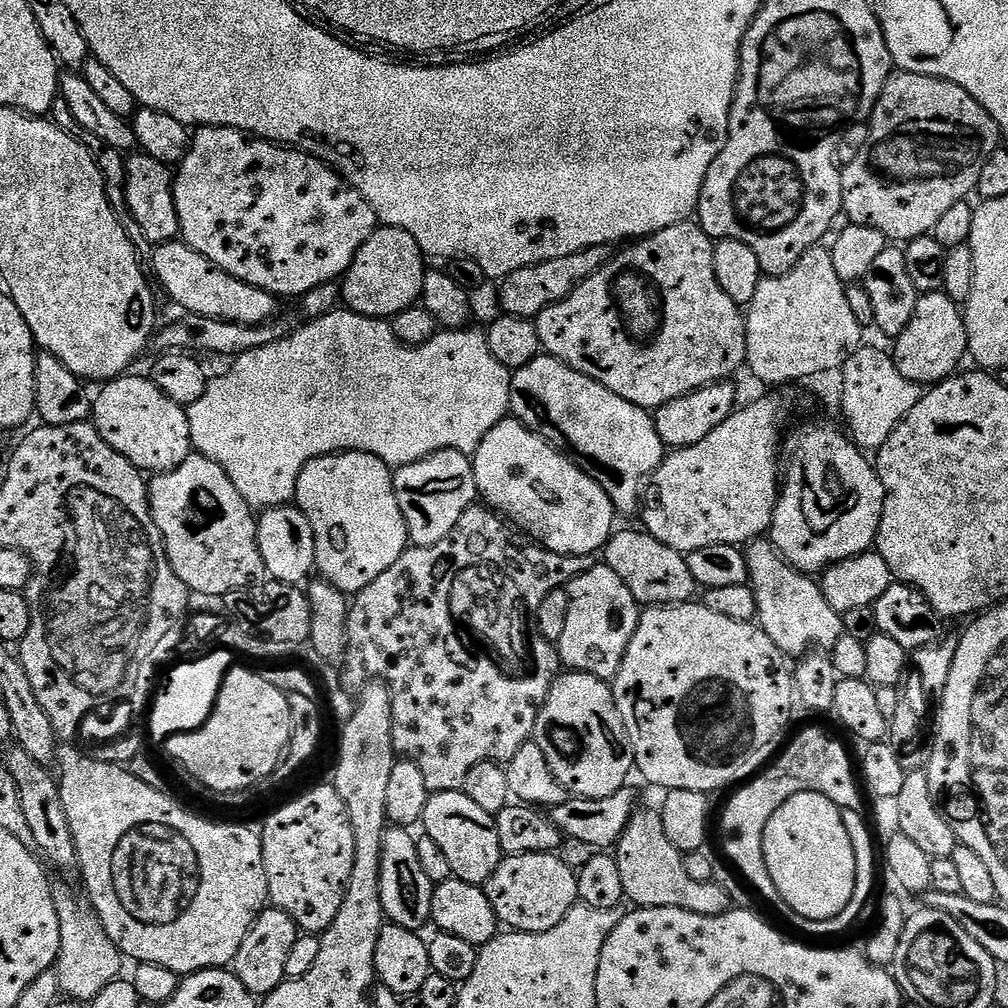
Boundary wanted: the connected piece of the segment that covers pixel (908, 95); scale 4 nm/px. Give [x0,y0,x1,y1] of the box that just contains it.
[840,71,1002,242]

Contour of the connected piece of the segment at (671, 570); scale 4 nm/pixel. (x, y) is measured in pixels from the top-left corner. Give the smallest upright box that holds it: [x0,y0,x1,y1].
[602,531,698,606]

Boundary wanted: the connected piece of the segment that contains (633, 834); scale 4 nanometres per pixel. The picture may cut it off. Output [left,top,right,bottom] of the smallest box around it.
[614,810,733,916]

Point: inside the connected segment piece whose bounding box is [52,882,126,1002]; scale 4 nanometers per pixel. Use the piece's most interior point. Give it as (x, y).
(88, 960)

